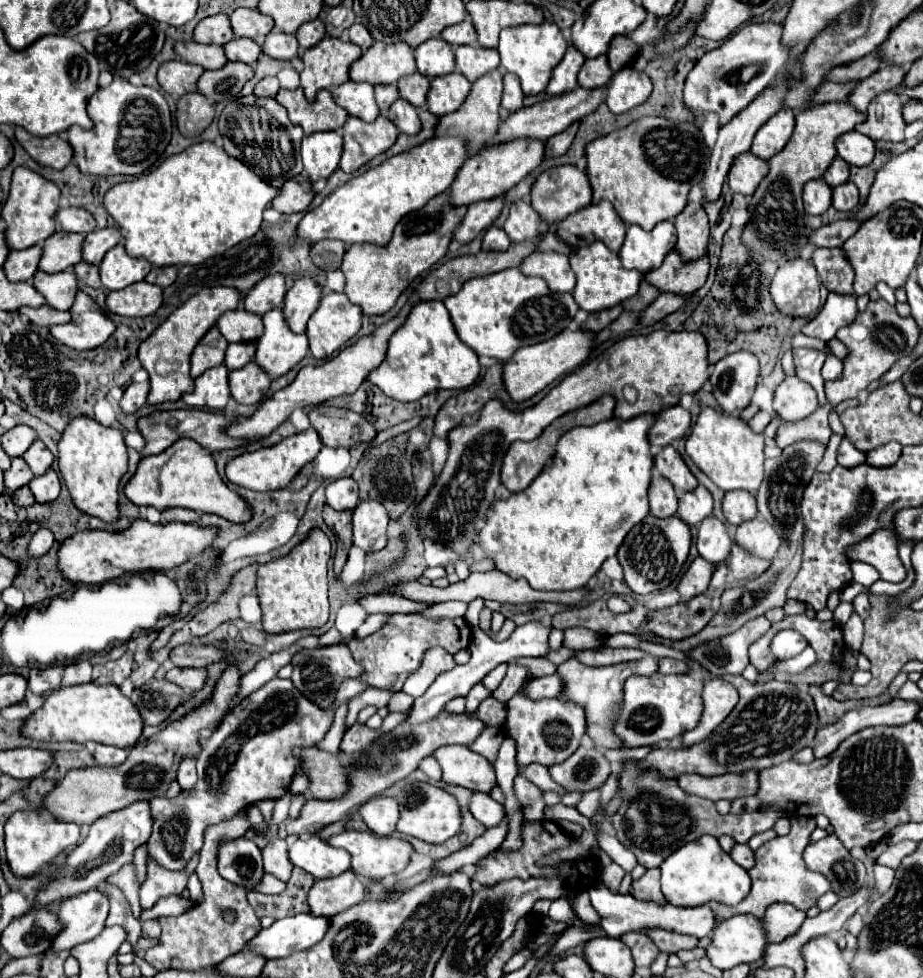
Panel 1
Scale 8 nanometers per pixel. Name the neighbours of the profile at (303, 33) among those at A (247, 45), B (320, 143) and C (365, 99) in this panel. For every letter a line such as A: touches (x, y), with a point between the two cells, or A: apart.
A: apart
B: apart
C: apart

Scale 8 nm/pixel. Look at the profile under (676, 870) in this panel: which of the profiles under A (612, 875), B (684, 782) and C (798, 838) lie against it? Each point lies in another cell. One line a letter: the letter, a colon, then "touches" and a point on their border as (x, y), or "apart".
A: apart
B: apart
C: touches (737, 902)

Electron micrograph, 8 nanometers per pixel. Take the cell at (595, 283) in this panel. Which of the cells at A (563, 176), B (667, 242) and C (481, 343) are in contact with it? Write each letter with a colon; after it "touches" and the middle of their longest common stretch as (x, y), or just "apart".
A: apart
B: touches (628, 268)
C: touches (575, 300)

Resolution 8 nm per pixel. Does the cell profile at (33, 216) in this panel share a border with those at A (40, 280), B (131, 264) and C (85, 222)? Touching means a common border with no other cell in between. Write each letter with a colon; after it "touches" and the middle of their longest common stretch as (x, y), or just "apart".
A: apart
B: apart
C: touches (55, 219)

